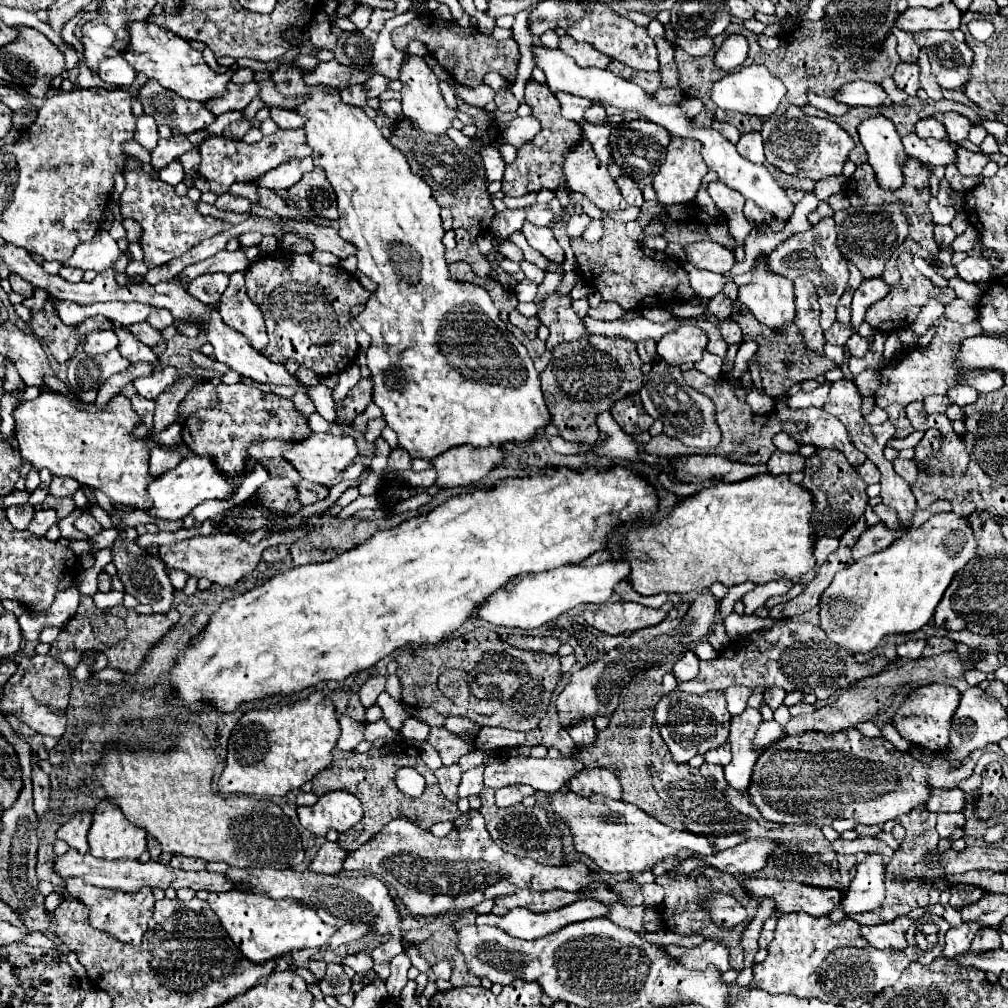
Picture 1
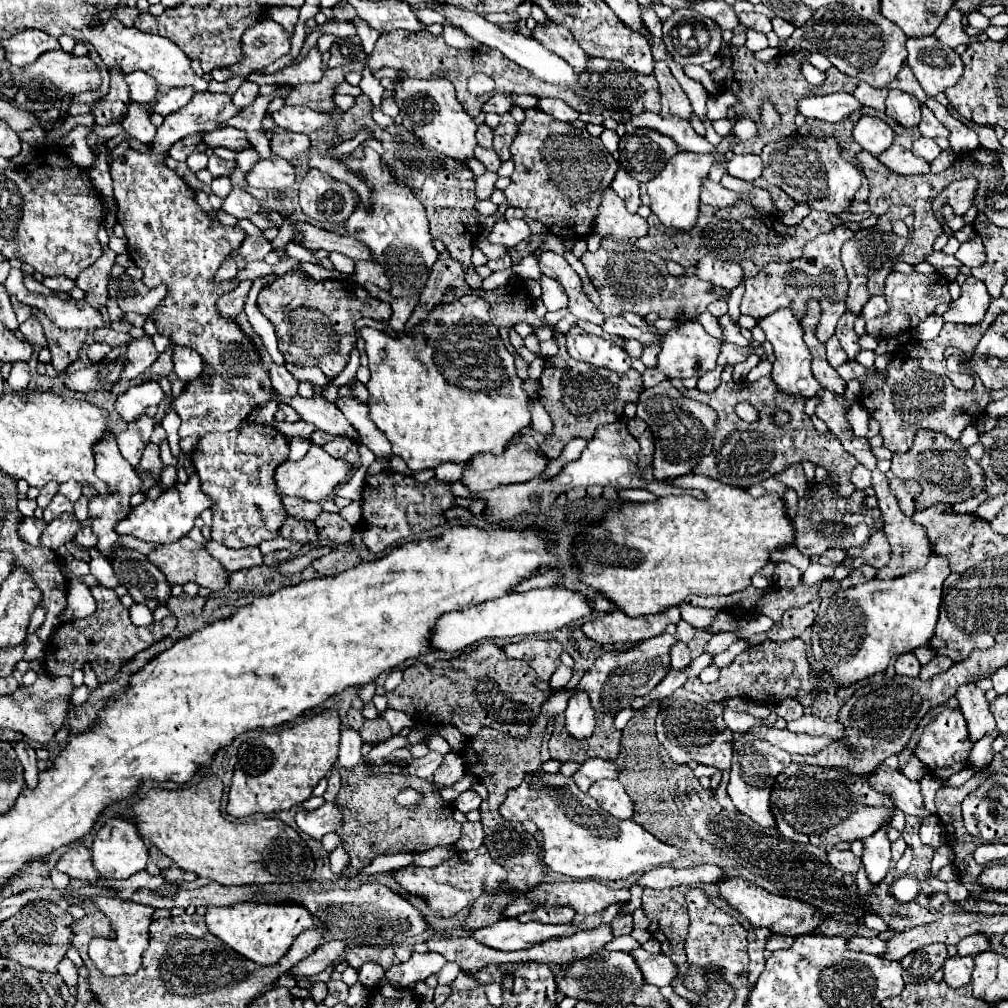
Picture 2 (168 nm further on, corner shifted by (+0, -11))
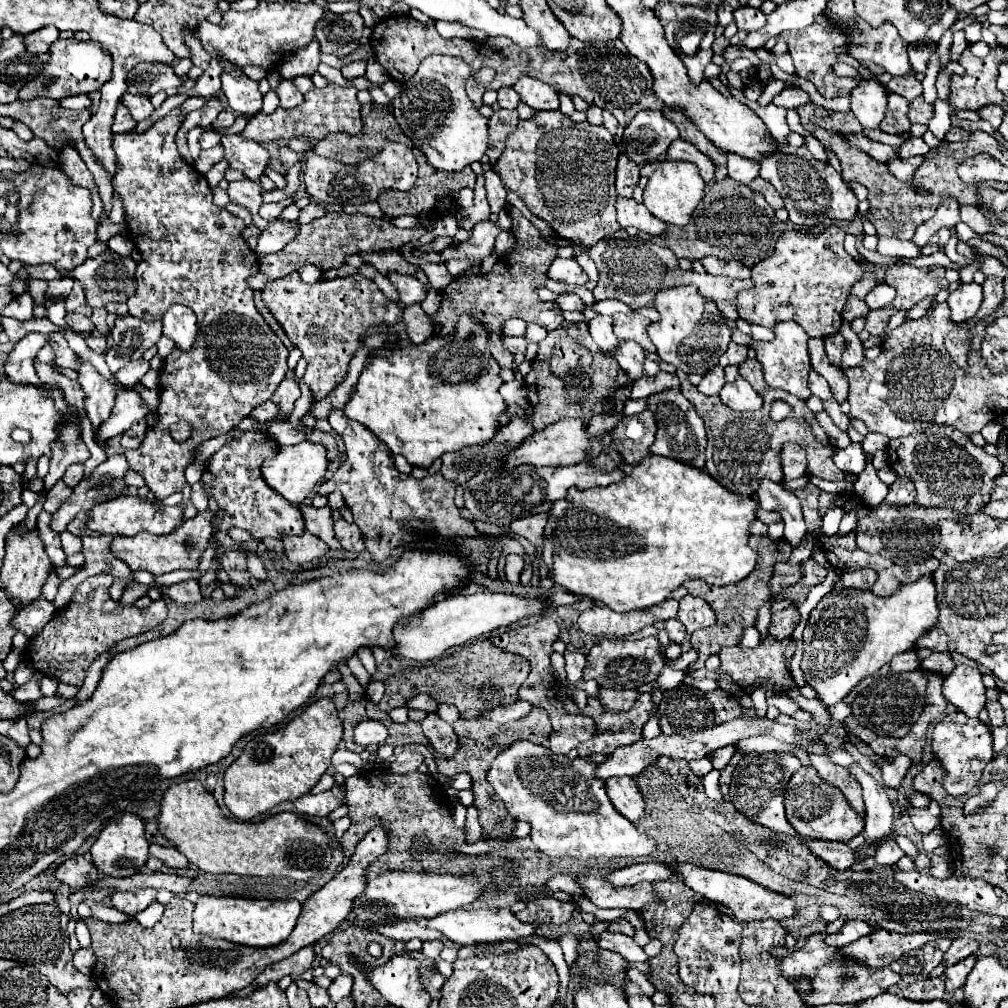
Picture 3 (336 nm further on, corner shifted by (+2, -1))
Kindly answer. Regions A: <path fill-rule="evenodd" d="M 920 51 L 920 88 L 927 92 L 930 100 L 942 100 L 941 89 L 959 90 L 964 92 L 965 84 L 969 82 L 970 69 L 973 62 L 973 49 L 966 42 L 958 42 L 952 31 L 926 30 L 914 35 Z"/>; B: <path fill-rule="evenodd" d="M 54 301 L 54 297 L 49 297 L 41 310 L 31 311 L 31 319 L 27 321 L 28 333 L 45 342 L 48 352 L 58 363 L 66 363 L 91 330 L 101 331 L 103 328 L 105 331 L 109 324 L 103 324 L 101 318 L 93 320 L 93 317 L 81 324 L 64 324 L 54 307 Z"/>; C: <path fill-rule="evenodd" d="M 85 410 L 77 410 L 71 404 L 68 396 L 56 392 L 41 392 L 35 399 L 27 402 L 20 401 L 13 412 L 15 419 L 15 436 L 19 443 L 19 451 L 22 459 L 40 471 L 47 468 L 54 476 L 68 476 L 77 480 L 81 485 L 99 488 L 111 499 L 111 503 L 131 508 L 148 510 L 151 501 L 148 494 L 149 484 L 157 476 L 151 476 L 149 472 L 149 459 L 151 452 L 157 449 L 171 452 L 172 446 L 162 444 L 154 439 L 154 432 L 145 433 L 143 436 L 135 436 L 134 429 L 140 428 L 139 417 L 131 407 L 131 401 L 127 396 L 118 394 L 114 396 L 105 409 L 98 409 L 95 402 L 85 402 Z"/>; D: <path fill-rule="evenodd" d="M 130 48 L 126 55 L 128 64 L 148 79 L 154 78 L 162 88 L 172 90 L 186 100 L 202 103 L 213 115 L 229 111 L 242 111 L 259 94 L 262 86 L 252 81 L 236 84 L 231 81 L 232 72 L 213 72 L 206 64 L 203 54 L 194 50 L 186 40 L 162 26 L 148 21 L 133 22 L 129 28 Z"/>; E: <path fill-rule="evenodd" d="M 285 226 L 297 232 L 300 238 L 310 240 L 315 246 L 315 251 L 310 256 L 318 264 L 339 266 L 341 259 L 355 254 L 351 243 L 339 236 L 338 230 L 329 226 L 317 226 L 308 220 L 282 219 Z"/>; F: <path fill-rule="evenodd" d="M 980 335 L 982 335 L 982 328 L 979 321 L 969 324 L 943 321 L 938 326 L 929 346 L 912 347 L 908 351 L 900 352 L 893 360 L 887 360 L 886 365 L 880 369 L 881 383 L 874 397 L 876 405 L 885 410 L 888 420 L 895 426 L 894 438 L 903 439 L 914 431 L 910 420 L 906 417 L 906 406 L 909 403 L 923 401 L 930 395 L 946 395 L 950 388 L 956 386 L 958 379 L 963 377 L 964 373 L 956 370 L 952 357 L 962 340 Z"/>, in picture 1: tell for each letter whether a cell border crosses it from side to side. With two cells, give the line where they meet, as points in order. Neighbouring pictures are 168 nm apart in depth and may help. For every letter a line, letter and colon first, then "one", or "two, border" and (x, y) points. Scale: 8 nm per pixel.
A: two, border (920, 47), (922, 46), (927, 52), (931, 73), (941, 88)
B: one
C: one
D: two, border (230, 80), (226, 84), (223, 95), (208, 99), (203, 104)
E: two, border (315, 249), (330, 251), (340, 259)
F: one

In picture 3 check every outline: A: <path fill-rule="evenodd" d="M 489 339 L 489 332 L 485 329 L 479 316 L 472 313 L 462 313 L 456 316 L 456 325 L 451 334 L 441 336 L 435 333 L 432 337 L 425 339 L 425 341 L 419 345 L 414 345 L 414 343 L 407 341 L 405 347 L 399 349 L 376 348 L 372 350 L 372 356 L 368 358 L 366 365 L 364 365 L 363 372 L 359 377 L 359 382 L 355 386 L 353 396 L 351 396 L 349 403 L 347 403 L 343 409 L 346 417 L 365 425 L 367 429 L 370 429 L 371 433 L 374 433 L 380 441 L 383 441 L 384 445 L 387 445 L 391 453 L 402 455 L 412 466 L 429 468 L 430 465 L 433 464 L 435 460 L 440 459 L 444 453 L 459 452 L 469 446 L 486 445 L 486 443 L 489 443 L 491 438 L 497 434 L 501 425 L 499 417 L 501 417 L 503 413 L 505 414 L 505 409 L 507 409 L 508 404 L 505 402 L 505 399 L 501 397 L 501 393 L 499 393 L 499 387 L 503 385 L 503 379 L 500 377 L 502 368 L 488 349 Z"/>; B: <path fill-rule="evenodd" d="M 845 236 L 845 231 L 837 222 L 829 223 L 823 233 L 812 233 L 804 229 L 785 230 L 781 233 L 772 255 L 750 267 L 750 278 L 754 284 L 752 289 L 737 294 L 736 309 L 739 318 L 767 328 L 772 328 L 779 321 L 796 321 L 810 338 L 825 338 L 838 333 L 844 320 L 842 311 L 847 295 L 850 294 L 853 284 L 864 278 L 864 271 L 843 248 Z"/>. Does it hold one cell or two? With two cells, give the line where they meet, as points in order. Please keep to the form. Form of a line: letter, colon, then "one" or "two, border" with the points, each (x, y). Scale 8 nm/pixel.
A: one
B: one

